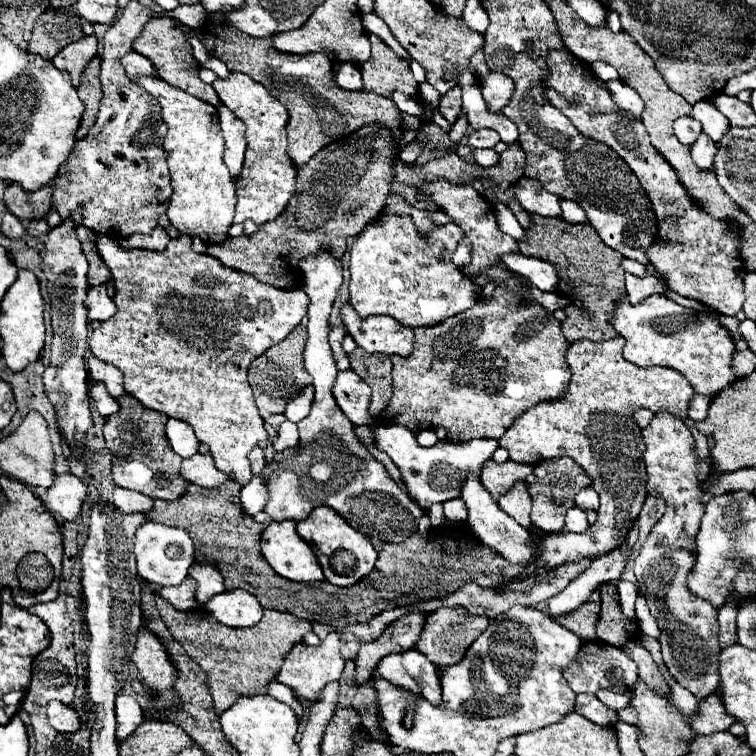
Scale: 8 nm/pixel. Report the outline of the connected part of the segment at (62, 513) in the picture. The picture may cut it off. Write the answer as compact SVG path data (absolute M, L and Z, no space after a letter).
M63 473L55 477L53 485L47 491L47 507L63 521L75 521L81 515L87 497L87 485L73 473Z

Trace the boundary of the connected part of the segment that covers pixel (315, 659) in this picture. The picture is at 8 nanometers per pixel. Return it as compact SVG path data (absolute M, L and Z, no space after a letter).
M329 633L325 641L321 641L319 647L311 647L305 643L297 643L285 657L285 663L281 667L281 671L277 673L277 681L285 683L293 689L293 693L307 703L315 703L319 699L319 693L323 691L323 687L331 681L339 681L341 673L343 673L343 665L345 659L339 655L339 635L337 633Z

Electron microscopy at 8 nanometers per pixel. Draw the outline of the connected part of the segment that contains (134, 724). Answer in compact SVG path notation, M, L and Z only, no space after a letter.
M118 695L115 701L116 737L125 739L131 735L143 721L143 709L131 695Z

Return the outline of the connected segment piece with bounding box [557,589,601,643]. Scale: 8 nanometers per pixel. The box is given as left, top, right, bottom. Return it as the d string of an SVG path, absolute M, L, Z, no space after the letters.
M595 589L591 599L581 605L579 609L575 609L575 613L567 615L567 617L557 617L557 621L561 625L565 625L569 631L573 631L575 635L581 637L581 641L597 641L595 637L595 625L599 619L599 611L601 611L601 593Z

